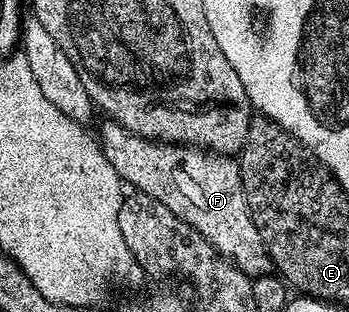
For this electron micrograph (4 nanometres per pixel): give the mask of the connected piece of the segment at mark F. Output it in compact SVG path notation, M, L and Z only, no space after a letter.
M105 121L99 132L99 140L103 153L107 157L107 161L111 161L111 169L115 169L115 173L121 178L122 184L128 185L133 191L141 191L147 197L155 197L155 201L163 201L163 205L167 205L167 209L171 209L171 213L175 213L175 217L179 217L183 221L187 221L187 225L191 225L203 237L207 237L207 241L211 244L221 258L228 259L229 262L243 272L244 275L256 277L258 275L267 275L274 270L271 257L267 253L267 249L263 245L263 237L259 237L259 229L255 229L255 221L251 221L251 209L247 205L247 197L243 189L243 181L241 180L241 164L232 155L219 155L211 151L204 150L199 147L187 147L180 143L159 143L155 139L144 139L138 135L131 135L127 129L123 129L123 125L112 121Z

